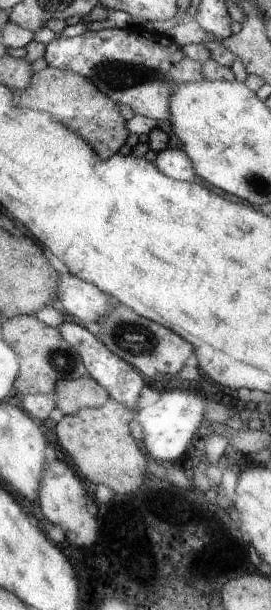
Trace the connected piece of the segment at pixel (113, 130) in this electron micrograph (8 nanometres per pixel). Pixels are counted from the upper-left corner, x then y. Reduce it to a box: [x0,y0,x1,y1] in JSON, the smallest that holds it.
[19,67,130,158]

